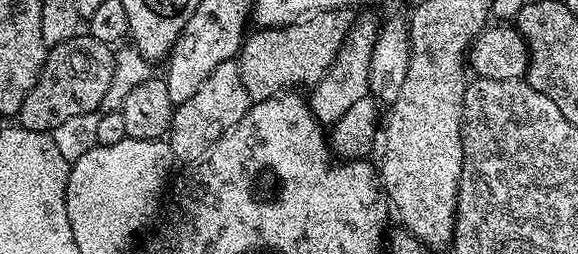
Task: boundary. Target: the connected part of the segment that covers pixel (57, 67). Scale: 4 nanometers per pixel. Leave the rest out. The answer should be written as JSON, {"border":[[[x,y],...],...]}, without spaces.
{"border":[[[78,34],[66,42],[51,45],[44,57],[40,77],[20,107],[19,127],[52,134],[56,127],[70,118],[96,112],[102,98],[106,98],[106,90],[110,90],[115,61],[113,45],[98,42],[87,34]]]}

